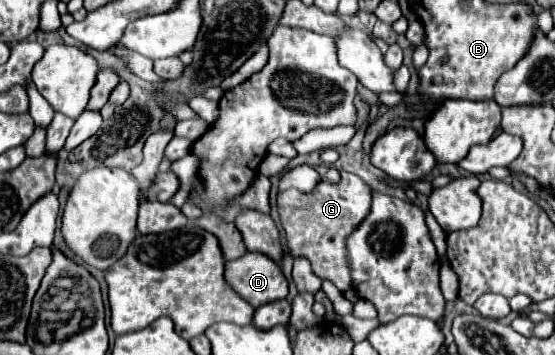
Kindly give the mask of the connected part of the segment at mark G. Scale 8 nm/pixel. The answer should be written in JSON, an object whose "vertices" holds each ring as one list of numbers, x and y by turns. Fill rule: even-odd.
{"vertices":[[347,171,341,173,341,181,337,185,331,185,325,179,321,179,317,189,309,195,299,193,297,189,289,189,279,193,277,197,277,207,289,241,289,251,295,257,307,257,311,261,313,273,321,279,331,279,341,293,345,293,351,287,345,239,349,239,349,233,353,233,353,229,361,225,361,219,369,215,369,205,369,185,361,177]]}

